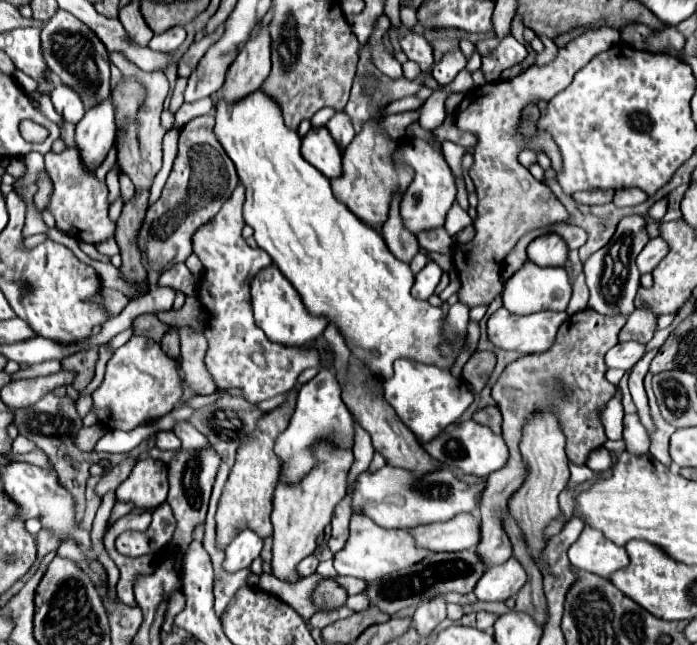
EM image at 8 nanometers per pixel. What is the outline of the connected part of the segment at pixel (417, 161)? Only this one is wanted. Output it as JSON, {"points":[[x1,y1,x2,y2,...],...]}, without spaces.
{"points":[[413,138,413,140,405,140,401,144,401,148,397,150,397,158,415,170,415,178,413,178,411,186,407,188,407,194,403,194,403,200,401,200,403,226,415,236,423,230,441,228,445,224,447,210,455,202,455,194,457,194,455,176,451,174,451,168,443,158,441,148,437,148,435,144,431,144,427,140]]}

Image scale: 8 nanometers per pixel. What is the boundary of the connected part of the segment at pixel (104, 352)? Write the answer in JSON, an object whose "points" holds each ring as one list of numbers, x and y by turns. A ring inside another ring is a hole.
{"points":[[103,344,103,346,99,348,99,360,97,360,97,372,95,372,95,378,93,378,93,382,91,382,85,390,80,392,80,395,93,393,95,388,101,384,103,374,105,374,105,364,109,362,111,356,113,356,113,350,109,348,109,344]]}

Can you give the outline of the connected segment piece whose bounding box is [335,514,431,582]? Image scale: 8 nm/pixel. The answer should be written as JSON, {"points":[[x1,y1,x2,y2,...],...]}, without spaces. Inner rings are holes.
{"points":[[351,516,351,536,343,550,335,554,335,570,341,576,355,576,363,578,367,582,375,578,383,578,395,570,403,570,403,566,413,566,415,562,421,562,431,554,429,550,423,550,415,544,415,538,409,530,387,530,371,522,371,518,363,516]]}

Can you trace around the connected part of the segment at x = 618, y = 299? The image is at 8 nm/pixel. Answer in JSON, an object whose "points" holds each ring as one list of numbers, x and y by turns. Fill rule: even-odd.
{"points":[[639,214,623,216,611,242,585,262,587,286,591,290,591,298,587,304,589,308,601,314,625,314,625,316,629,316,635,310,633,298,639,288,639,270,635,260,647,242,649,242,649,234,647,234,645,218]]}

